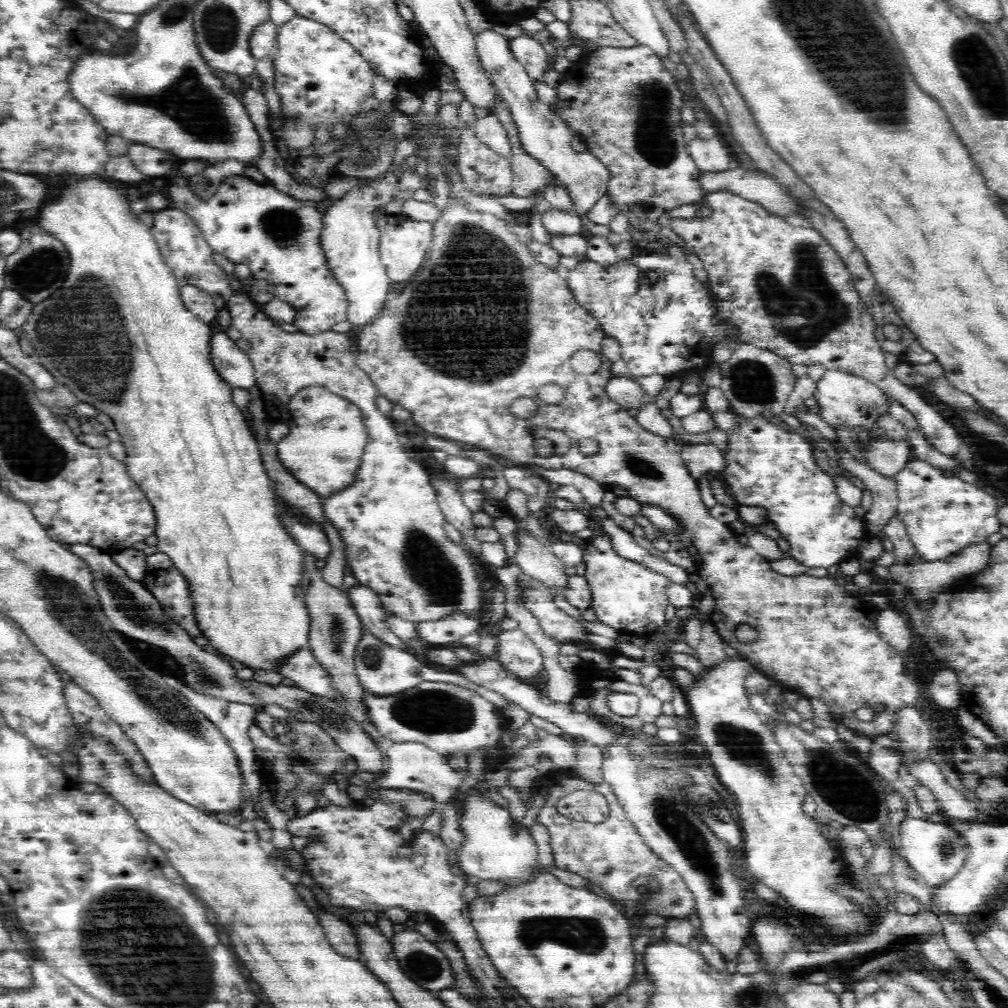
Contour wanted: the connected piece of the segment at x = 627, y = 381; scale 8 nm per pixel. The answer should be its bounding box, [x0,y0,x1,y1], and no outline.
[605,375,651,409]

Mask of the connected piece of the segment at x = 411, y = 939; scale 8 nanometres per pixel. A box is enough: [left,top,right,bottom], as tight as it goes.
[391,924,455,993]

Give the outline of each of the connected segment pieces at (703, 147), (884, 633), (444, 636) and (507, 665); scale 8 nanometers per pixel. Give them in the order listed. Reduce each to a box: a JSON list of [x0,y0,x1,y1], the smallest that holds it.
[[687,135,733,173],[876,609,913,653],[416,614,480,646],[496,628,545,686]]

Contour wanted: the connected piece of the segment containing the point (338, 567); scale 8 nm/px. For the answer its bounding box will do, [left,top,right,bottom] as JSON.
[321,518,346,588]

